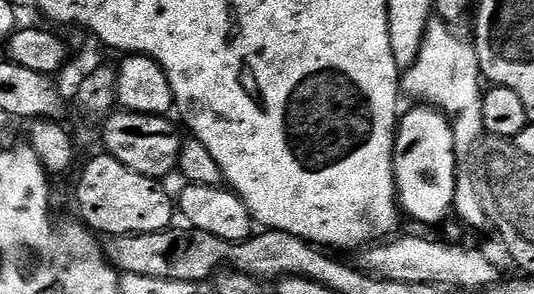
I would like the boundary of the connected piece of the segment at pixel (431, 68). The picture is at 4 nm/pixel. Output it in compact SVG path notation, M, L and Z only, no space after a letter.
M435 19L423 32L423 41L419 44L419 54L412 65L406 66L401 77L401 89L418 102L428 103L432 108L444 113L451 122L456 154L470 154L478 141L485 136L483 128L484 86L479 86L481 74L479 60L474 44L470 40L462 41L458 32L444 21Z

